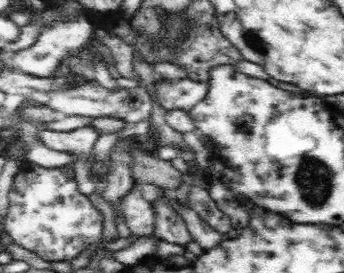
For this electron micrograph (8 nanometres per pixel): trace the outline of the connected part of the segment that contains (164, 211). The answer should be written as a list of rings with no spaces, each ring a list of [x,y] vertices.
[[[157,198],[151,203],[155,212],[154,236],[170,244],[182,246],[192,243],[192,241],[196,242],[196,239],[192,238],[185,222],[172,210],[172,207],[164,198]]]

